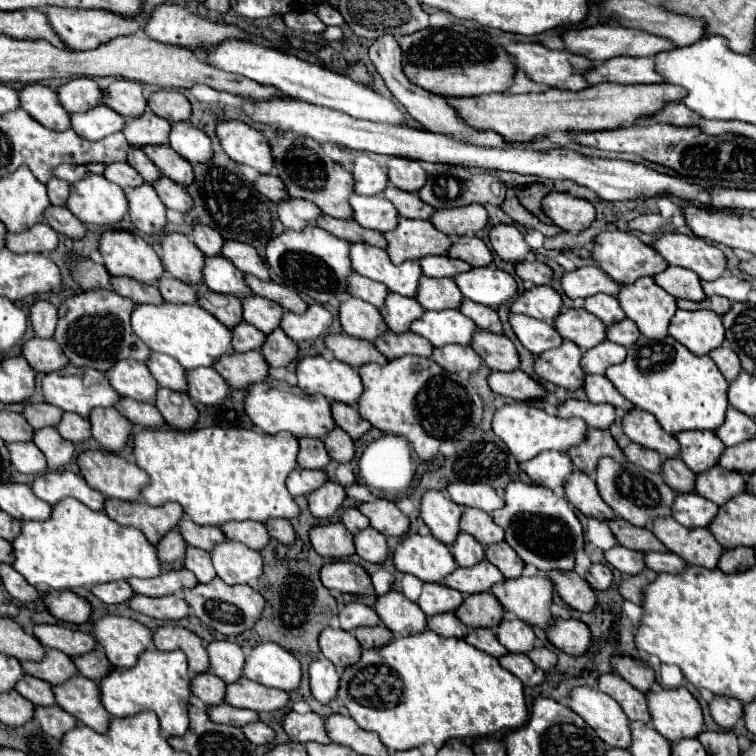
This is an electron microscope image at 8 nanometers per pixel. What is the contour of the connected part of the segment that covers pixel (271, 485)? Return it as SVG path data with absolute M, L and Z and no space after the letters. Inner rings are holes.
M201 428L191 432L173 430L145 430L135 434L135 460L151 476L151 484L141 492L143 500L151 506L163 506L167 502L179 502L185 516L195 524L223 526L233 520L257 520L267 522L269 518L297 518L301 514L297 502L289 494L285 482L287 476L297 468L299 440L293 434L261 434L245 428Z

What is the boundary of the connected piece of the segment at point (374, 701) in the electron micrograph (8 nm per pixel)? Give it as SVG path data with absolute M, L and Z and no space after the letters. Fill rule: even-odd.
M431 630L395 638L389 642L389 646L383 648L363 650L361 660L341 674L339 700L347 706L353 720L363 730L379 734L381 742L389 750L411 750L429 742L435 744L435 748L441 748L447 740L453 738L485 738L503 728L521 728L529 718L523 684L519 678L509 674L509 670L505 670L497 658L469 646L465 640L441 638Z

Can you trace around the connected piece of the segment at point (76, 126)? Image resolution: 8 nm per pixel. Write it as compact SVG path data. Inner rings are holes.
M99 104L97 108L83 112L83 114L71 114L73 130L87 140L101 140L109 134L121 132L125 126L125 118L117 114L113 108Z

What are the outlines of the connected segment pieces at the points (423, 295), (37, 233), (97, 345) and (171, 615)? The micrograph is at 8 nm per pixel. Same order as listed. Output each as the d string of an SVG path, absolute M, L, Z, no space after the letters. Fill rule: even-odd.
M421 278L415 300L425 310L459 310L463 294L451 278Z
M41 222L37 226L33 226L31 230L25 230L21 234L7 234L5 246L15 252L15 254L27 254L27 252L39 252L39 254L51 254L59 244L59 236L57 232Z
M89 290L69 296L61 308L55 340L61 344L73 366L87 366L99 372L107 372L117 360L133 358L137 362L147 362L151 350L131 330L133 306L135 304L129 298L123 298L113 290Z
M133 596L129 606L141 614L159 620L181 620L189 616L189 604L183 596L163 596L163 598L149 598L149 596Z

